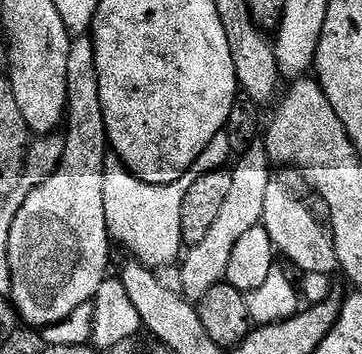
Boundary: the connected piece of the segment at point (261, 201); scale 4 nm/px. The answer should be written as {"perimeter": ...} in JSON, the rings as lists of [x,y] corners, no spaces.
{"perimeter":[[[258,139],[237,158],[237,161],[236,167],[233,166],[231,170],[229,194],[222,203],[218,219],[214,219],[214,224],[210,227],[209,234],[202,239],[202,243],[191,246],[185,252],[179,266],[183,296],[193,303],[198,303],[210,288],[221,284],[227,278],[230,256],[233,255],[235,244],[247,231],[261,224],[264,218],[266,188],[272,180],[272,164],[264,141]]]}

